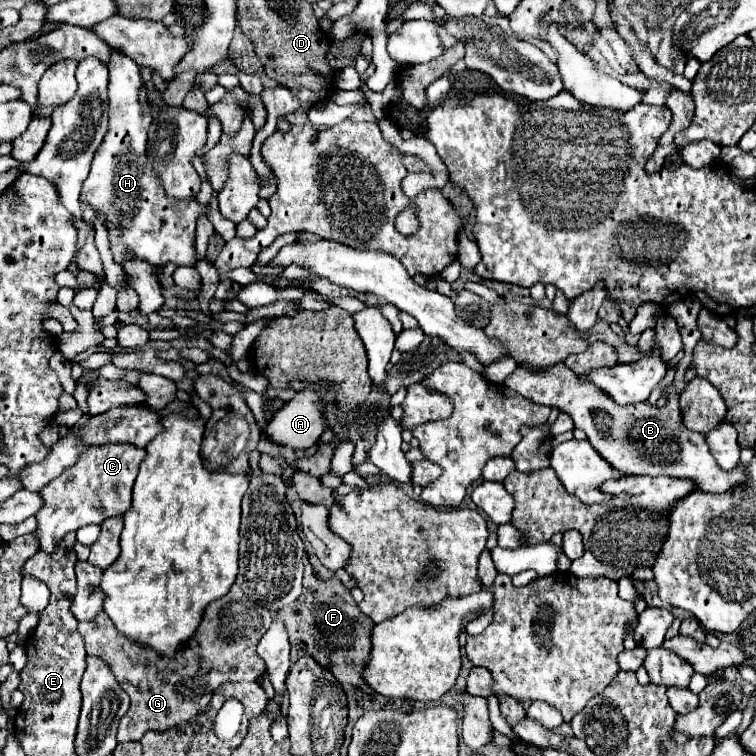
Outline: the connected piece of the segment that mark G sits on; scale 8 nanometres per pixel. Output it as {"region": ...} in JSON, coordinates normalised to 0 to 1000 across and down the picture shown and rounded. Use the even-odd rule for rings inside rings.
{"region":[[[308,774],[300,787],[271,806],[258,840],[231,869],[210,866],[200,856],[168,845],[152,832],[139,808],[120,824],[104,824],[115,864],[136,869],[173,922],[173,935],[157,955],[155,980],[184,980],[194,967],[221,967],[250,954],[276,933],[282,914],[292,903],[340,901],[351,890],[351,877],[337,864],[337,856],[358,821],[356,806],[329,795],[316,774]]]}

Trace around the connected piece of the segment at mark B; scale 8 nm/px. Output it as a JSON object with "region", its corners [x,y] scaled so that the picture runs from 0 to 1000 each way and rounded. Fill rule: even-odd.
{"region":[[[737,480],[729,485],[729,491],[718,491],[718,496],[708,496],[702,491],[692,491],[692,485],[684,485],[681,493],[668,501],[668,512],[708,533],[726,538],[734,536],[742,544],[750,544],[758,552],[761,565],[776,573],[784,594],[821,626],[917,634],[922,647],[933,652],[959,652],[964,647],[988,642],[991,631],[980,615],[972,620],[972,626],[956,623],[943,607],[933,578],[903,565],[896,528],[888,528],[880,538],[864,538],[856,530],[821,538],[803,528],[803,522],[795,522],[795,517],[787,517],[787,512],[779,507],[766,507],[761,493],[750,488],[747,480]]]}

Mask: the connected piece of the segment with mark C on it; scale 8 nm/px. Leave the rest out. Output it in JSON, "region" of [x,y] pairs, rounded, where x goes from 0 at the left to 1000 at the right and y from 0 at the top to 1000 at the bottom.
{"region":[[[171,586],[120,590],[107,599],[97,618],[67,634],[67,639],[52,649],[57,671],[46,679],[49,700],[44,708],[49,710],[52,726],[67,734],[89,705],[120,692],[136,692],[149,681],[163,681],[173,668],[173,647],[189,602],[192,597],[188,593]]]}

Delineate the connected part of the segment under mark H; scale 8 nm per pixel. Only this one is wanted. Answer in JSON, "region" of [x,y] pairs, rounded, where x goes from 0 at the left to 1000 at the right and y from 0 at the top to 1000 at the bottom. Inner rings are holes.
{"region":[[[152,67],[144,83],[144,171],[142,179],[126,202],[120,216],[118,234],[110,242],[110,253],[104,266],[123,274],[123,279],[134,279],[142,290],[142,308],[144,324],[149,335],[149,345],[163,351],[163,335],[176,337],[179,343],[194,345],[202,353],[216,353],[221,348],[231,351],[258,351],[258,298],[266,284],[276,282],[276,269],[266,271],[261,263],[226,263],[218,258],[210,231],[205,229],[202,218],[194,210],[194,173],[202,160],[200,139],[187,134],[184,128],[187,104],[184,104],[184,86],[173,81],[173,75],[160,73]]]}

